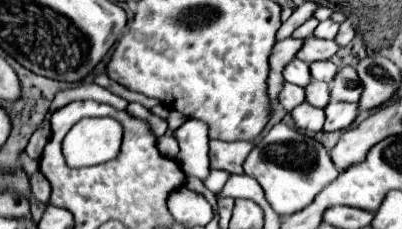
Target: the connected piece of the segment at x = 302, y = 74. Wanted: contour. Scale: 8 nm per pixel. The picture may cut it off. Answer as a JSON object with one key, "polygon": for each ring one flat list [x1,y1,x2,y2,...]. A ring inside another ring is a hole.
{"polygon":[[294,58,290,64,286,64,286,70,282,72,284,74,284,80,290,82,290,84,296,84,296,86,306,86,310,82,310,70,308,70,308,64]]}

